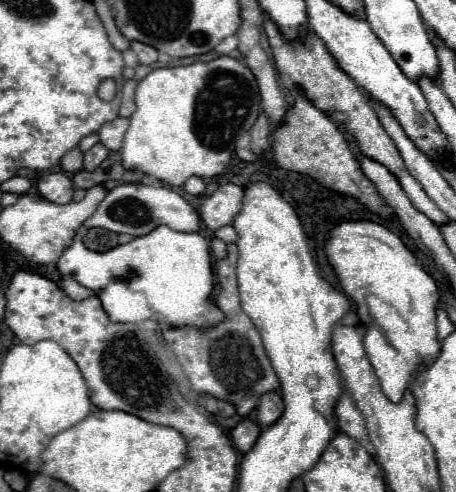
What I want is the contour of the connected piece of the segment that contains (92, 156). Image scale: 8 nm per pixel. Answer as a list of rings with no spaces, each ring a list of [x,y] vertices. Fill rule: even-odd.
[[[95,144],[89,152],[85,152],[85,158],[83,158],[83,168],[85,170],[95,170],[105,158],[107,158],[109,150],[103,146],[103,144]]]

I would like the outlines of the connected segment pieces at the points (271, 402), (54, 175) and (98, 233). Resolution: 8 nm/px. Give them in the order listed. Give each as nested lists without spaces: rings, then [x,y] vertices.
[[[267,392],[265,396],[261,396],[259,406],[257,406],[257,422],[267,428],[273,422],[277,422],[283,414],[283,400],[279,392]]]
[[[49,172],[37,182],[39,194],[53,204],[67,204],[73,198],[73,184],[65,172]]]
[[[91,228],[85,234],[83,244],[89,250],[95,250],[95,252],[107,252],[107,250],[117,246],[117,234],[115,232],[105,232],[103,228]]]

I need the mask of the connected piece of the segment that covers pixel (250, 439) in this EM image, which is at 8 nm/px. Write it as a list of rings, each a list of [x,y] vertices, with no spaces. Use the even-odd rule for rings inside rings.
[[[241,420],[235,428],[233,428],[233,432],[231,432],[231,438],[233,438],[233,444],[235,444],[235,448],[239,450],[239,452],[249,452],[251,448],[253,448],[253,444],[257,442],[257,438],[259,438],[259,432],[261,432],[261,428],[253,422],[253,420]]]

